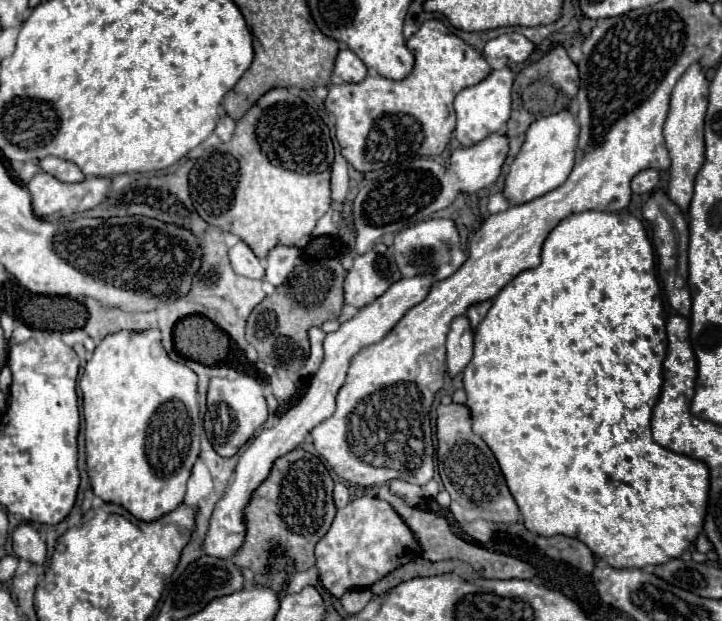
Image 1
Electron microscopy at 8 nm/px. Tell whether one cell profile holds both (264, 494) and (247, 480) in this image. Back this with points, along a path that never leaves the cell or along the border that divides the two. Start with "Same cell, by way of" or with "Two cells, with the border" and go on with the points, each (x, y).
Two cells, with the border (243, 513), (243, 507), (246, 507), (246, 504), (250, 501), (254, 490), (266, 480), (272, 465)

